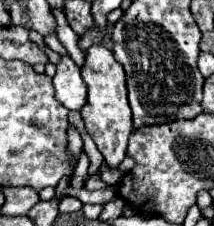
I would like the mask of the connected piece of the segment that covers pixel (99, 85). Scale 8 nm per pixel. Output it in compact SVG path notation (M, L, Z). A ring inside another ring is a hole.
M104 45L90 47L86 51L86 63L82 67L82 79L88 87L88 103L82 107L82 119L86 123L88 133L92 135L94 143L102 151L106 165L110 169L118 169L118 165L126 157L128 137L132 133L132 111L128 105L128 91L126 91L126 75L122 65L114 59L114 53Z

